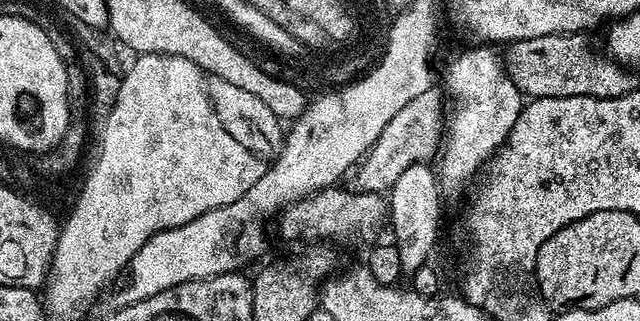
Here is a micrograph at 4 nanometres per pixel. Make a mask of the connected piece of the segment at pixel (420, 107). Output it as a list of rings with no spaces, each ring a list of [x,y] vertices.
[[[432,88],[422,92],[421,96],[414,97],[389,120],[365,157],[354,167],[354,189],[365,194],[390,192],[405,168],[415,162],[430,163],[440,153],[444,137],[445,94],[442,89]]]

